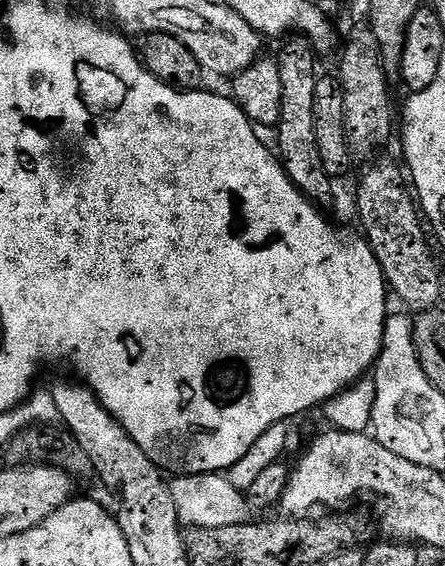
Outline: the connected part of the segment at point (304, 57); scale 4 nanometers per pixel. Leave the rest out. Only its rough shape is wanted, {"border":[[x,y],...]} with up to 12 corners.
{"border":[[293,37],[278,54],[278,157],[320,206],[333,198],[316,145],[316,50]]}

